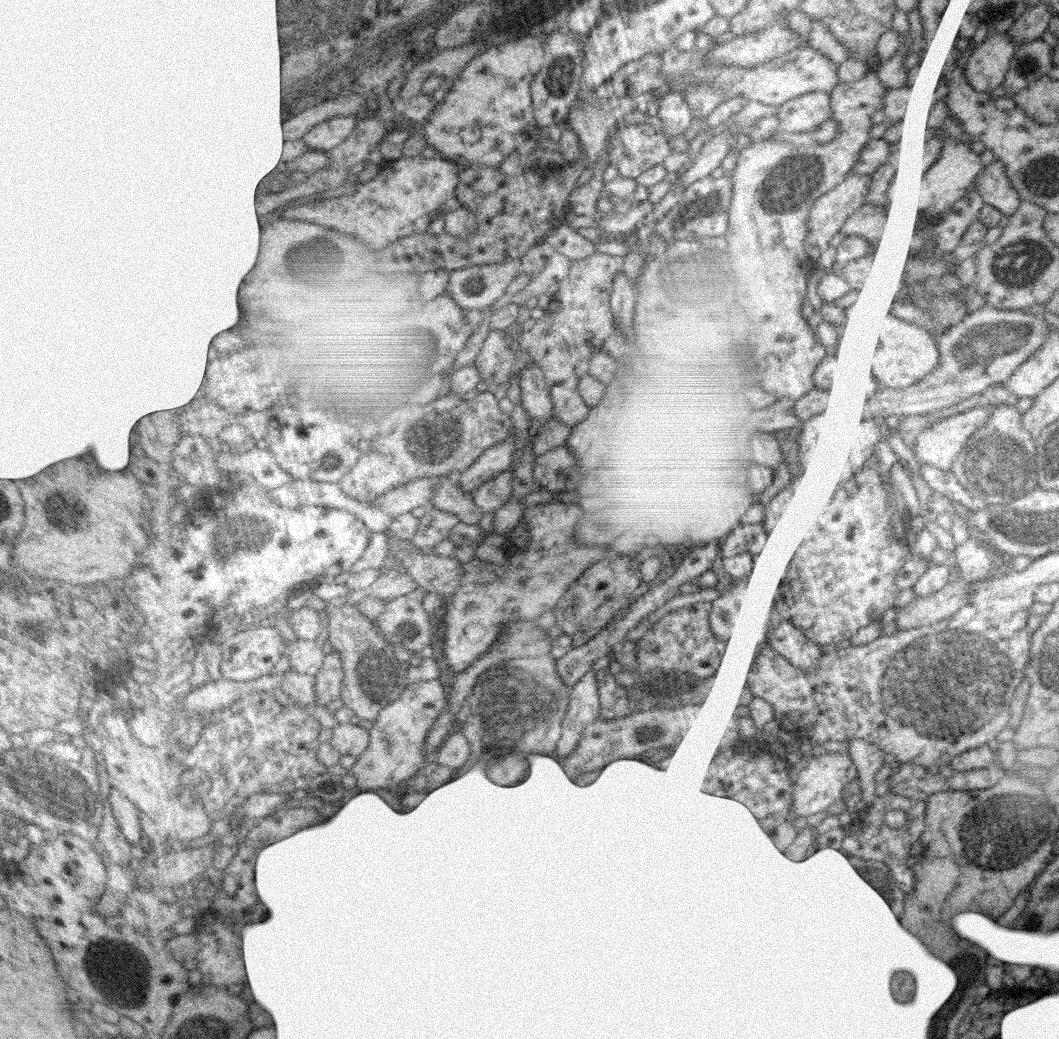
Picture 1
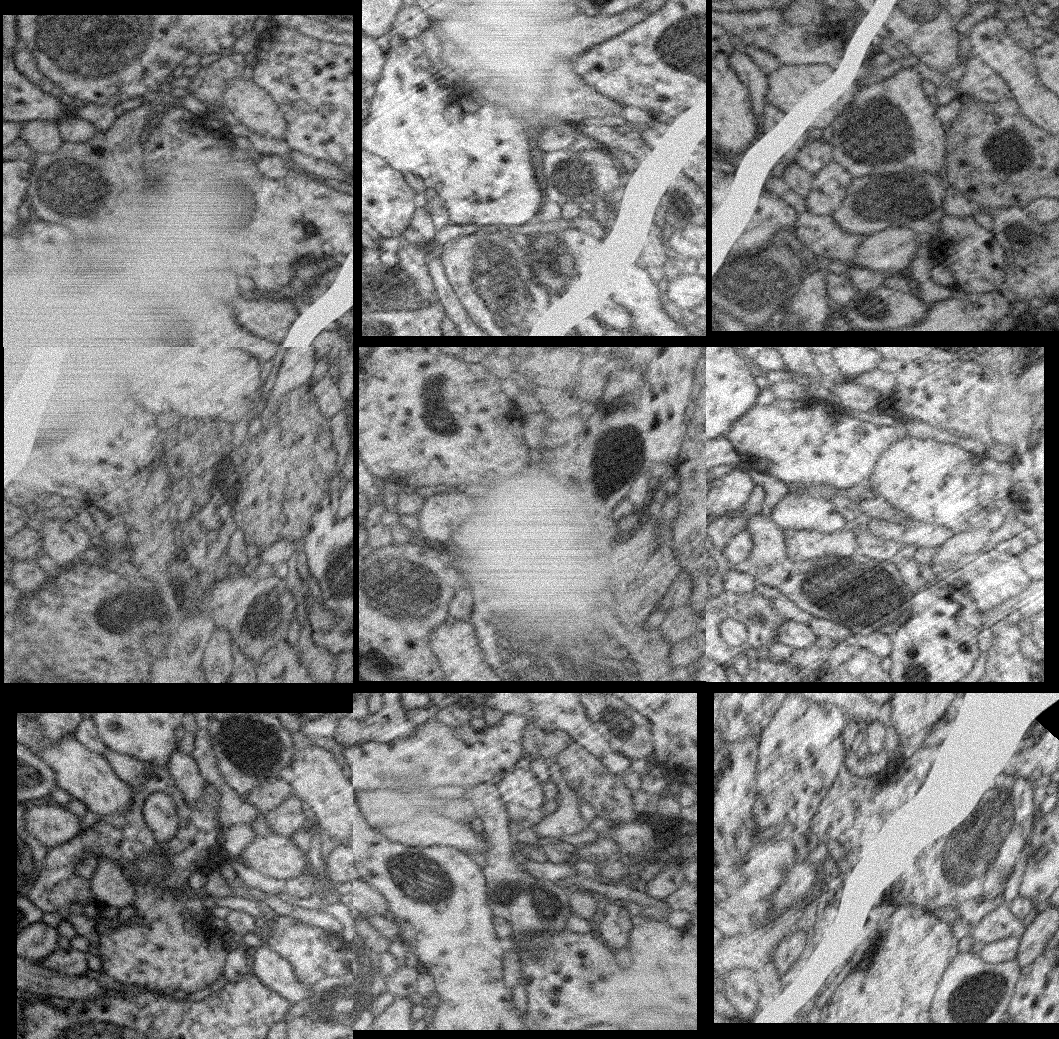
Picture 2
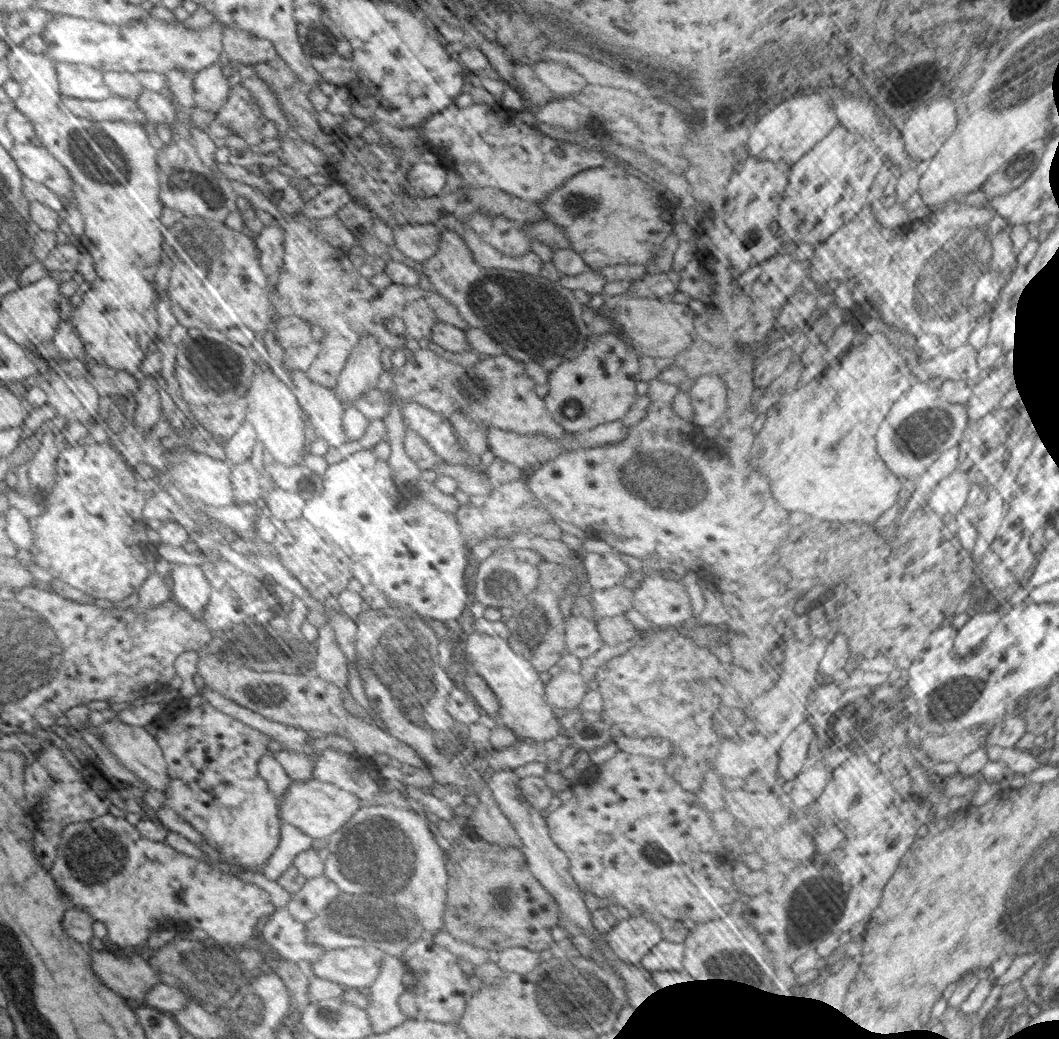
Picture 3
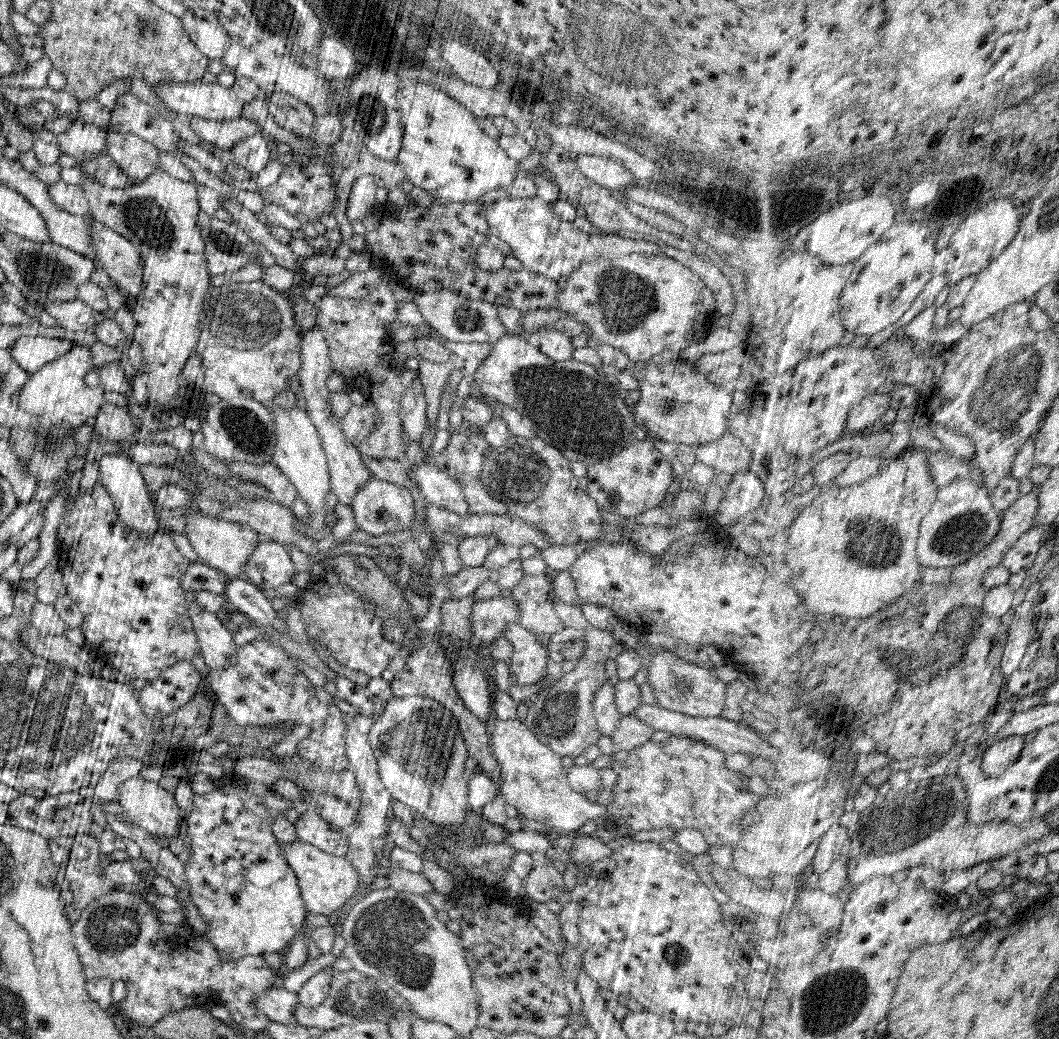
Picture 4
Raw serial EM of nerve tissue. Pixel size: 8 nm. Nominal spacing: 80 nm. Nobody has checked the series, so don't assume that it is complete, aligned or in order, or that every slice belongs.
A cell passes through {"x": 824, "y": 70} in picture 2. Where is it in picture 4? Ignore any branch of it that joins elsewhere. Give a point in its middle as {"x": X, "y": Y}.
{"x": 327, "y": 882}

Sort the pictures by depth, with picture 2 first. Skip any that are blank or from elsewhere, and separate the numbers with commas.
2, 3, 1, 4

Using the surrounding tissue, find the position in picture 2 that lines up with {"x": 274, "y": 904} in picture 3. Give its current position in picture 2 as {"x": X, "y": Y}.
{"x": 787, "y": 205}

